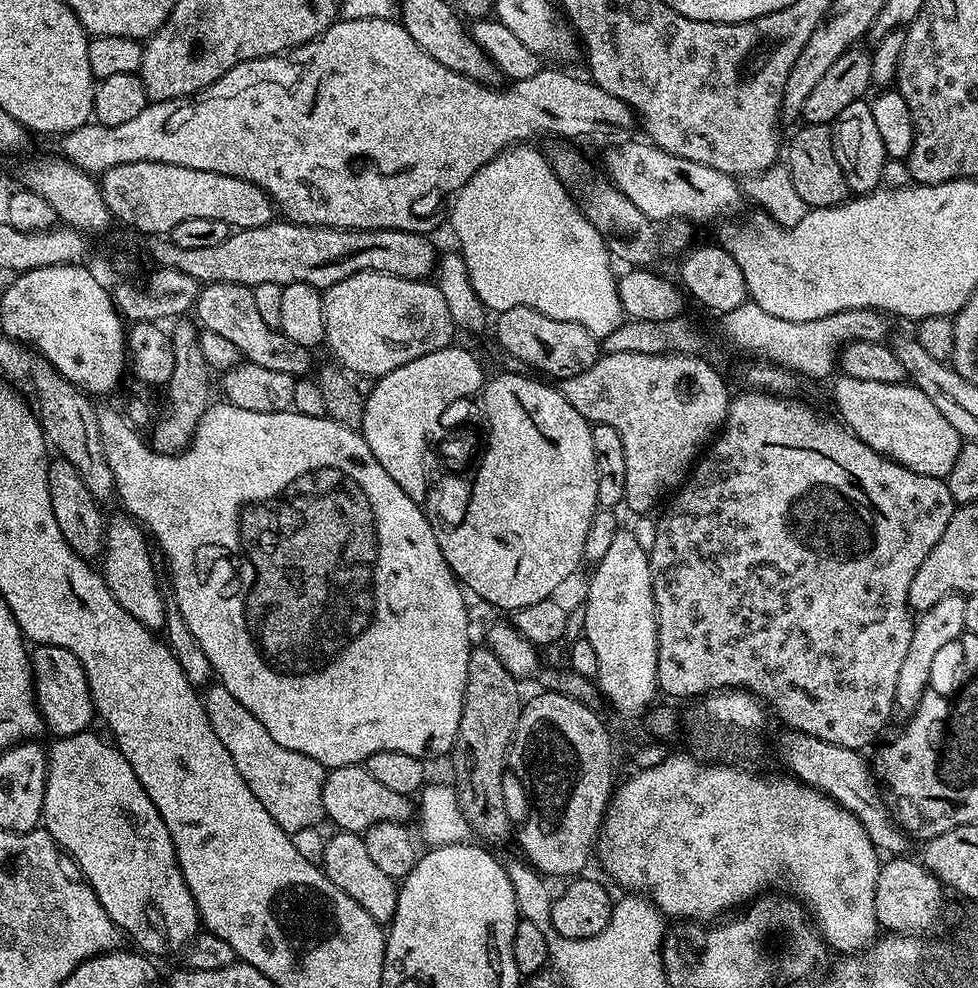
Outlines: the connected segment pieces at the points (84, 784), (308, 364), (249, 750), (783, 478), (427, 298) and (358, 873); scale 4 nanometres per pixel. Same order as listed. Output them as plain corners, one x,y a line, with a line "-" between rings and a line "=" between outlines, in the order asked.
85,730
73,736
61,736
52,749
47,749
43,827
54,838
57,849
75,860
81,877
94,890
106,914
110,914
127,939
129,936
137,944
133,945
141,953
152,958
179,953
187,949
195,941
197,932
201,931
202,921
196,903
182,878
174,842
170,830
166,830
166,822
162,822
162,814
158,814
154,802
150,802
130,762
126,762
119,748
105,740
99,740
92,730
=
245,284
203,285
200,293
196,295
194,316
203,331
219,334
229,342
234,342
241,357
249,364
266,366
266,370
282,370
282,374
297,378
307,377
313,371
313,353
310,349
298,346
298,342
290,342
290,338
286,338
286,334
279,328
266,326
266,321
254,307
252,289
=
219,682
207,685
203,693
204,709
208,711
210,726
214,734
218,734
218,742
226,746
230,758
234,758
234,766
238,766
238,774
254,790
254,798
266,806
266,814
274,818
274,822
283,832
295,834
303,828
315,828
325,819
322,806
322,786
326,769
314,758
306,758
306,754
298,754
294,750
286,750
286,746
278,746
270,734
266,734
266,726
226,690
=
759,390
743,391
729,399
728,417
723,422
722,431
699,457
679,491
667,501
668,509
659,513
656,522
654,546
648,553
648,561
658,618
656,682
659,691
668,696
699,698
725,690
751,692
769,709
772,707
777,718
788,724
784,726
791,731
805,732
817,736
822,742
843,748
864,750
867,744
879,738
880,731
887,726
896,708
898,674
902,670
906,650
910,650
914,623
914,613
908,607
910,582
914,582
914,574
918,574
926,554
930,554
938,538
942,538
942,530
950,526
950,518
958,507
956,499
950,494
947,479
918,474
895,464
887,456
866,446
866,442
853,436
847,428
819,416
800,398
785,398
=
355,272
350,278
342,278
342,282
323,289
322,295
327,347
332,347
335,359
357,377
385,376
390,370
398,370
398,366
406,366
406,362
414,362
414,358
422,358
422,354
447,348
453,343
454,325
446,298
442,298
440,289
427,279
407,280
381,272
=
339,830
333,831
333,833
333,836
329,835
324,841
322,867
326,878
330,878
330,882
334,882
334,886
338,886
338,890
342,890
347,896
354,898
354,902
358,902
358,906
362,906
362,910
366,910
366,914
370,914
370,918
374,918
382,926
387,925
394,918
394,910
398,906
397,881
391,880
370,859
370,854
366,850
366,842
361,833

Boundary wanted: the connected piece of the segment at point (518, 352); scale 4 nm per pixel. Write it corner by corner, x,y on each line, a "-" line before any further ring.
514,306
514,310
499,313
495,317
494,328
495,324
497,342
514,359
545,372
540,373
545,377
557,376
557,381
560,382
574,374
582,374
582,370
590,370
590,366
594,366
594,362
602,354
597,337
592,336
586,326
550,318
530,306

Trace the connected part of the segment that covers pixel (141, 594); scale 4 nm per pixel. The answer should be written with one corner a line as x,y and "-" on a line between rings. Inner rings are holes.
119,514
107,521
106,531
104,533
104,551
102,561
102,575
110,594
142,626
153,630
160,630
166,624
166,603
164,596
160,593
160,580
156,577
156,564
152,561
152,552
148,549
150,545
149,537
145,529
137,521
129,518
127,515

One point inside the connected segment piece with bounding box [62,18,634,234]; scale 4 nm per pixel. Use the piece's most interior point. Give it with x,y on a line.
359,128

